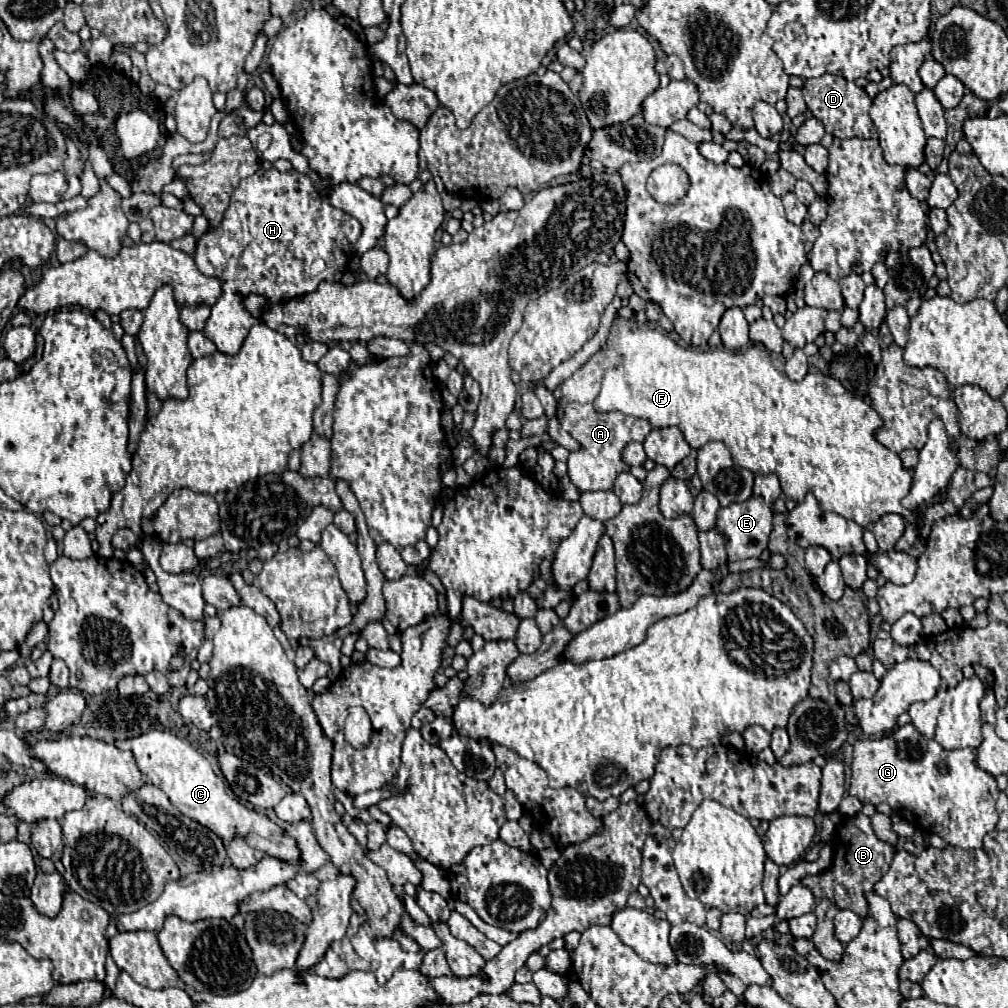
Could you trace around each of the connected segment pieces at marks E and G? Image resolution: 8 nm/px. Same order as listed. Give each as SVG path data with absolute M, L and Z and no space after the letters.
M751 497L743 503L733 503L729 507L721 507L719 515L717 515L717 529L727 539L729 561L759 557L767 549L767 541L769 541L769 533L771 533L771 519L773 519L773 511L765 505L765 501L761 497Z
M913 723L897 727L893 733L873 739L861 739L855 743L853 763L851 763L851 787L849 795L857 797L861 803L889 803L905 821L909 821L915 829L937 833L949 845L957 845L961 849L979 849L983 845L983 837L995 829L997 825L997 781L991 773L983 771L975 763L977 749L965 747L957 751L943 749L937 741L921 735Z

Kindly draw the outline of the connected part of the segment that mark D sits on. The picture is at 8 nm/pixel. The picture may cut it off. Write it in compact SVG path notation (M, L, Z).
M821 75L815 79L807 79L803 85L803 97L811 113L823 121L825 131L831 133L833 137L861 137L861 139L875 139L877 131L873 127L873 121L869 117L869 107L873 99L865 93L865 89L857 87L851 81L845 81L839 75Z

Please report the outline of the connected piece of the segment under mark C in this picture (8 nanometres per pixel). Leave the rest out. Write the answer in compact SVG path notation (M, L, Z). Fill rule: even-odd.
M151 729L143 735L115 741L115 747L129 749L135 755L135 763L147 783L159 787L183 815L205 825L223 841L229 841L235 835L243 835L251 843L251 847L263 851L265 855L283 859L287 863L299 863L299 849L295 839L287 837L283 829L265 815L247 809L237 799L227 795L225 781L215 775L209 761L187 739L179 739L171 731Z

